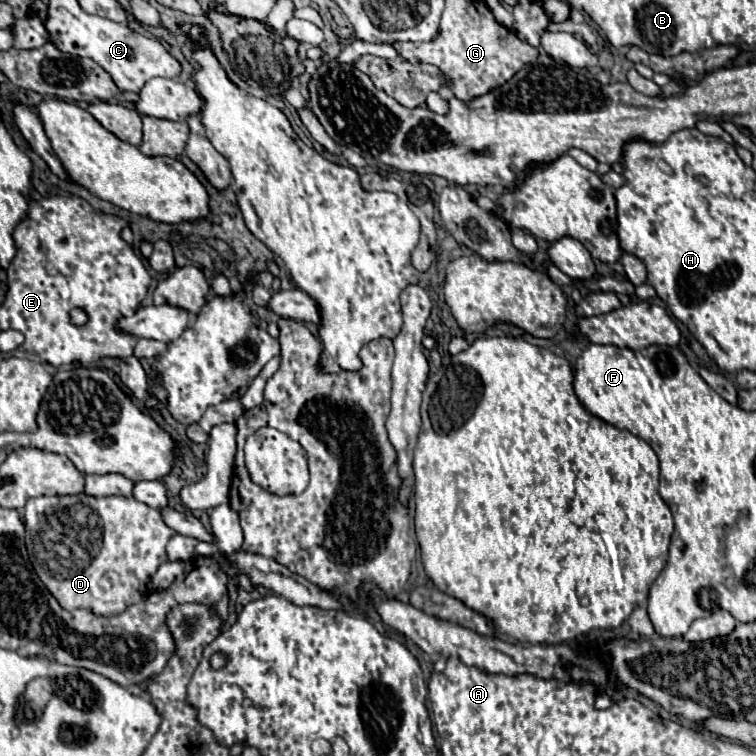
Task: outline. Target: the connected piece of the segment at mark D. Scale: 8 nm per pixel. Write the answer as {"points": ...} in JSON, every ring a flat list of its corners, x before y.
{"points":[[86,493,66,497,34,497,24,507,26,549,34,571,56,601,66,609,92,609,98,615,122,613,134,603,134,593,146,591,150,577,168,561,166,543,174,531,162,521,158,509,152,509,134,497,92,497]]}

